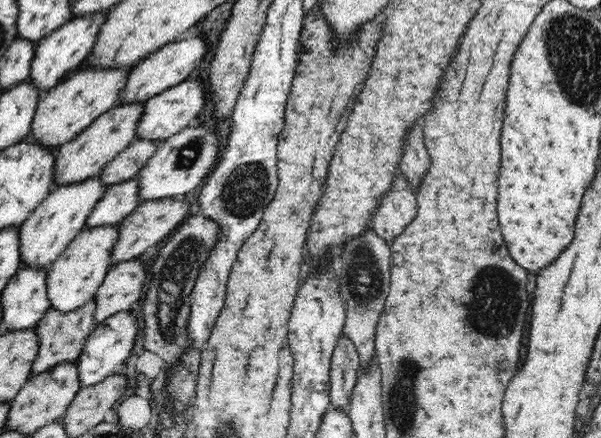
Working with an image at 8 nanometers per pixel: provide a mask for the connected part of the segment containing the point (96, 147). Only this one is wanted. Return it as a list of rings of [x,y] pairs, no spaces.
[[[132,101],[131,103],[115,104],[108,112],[104,112],[92,121],[82,132],[72,140],[58,147],[56,158],[55,186],[76,184],[86,180],[93,174],[100,173],[106,163],[116,158],[134,139],[144,116],[146,101]]]

